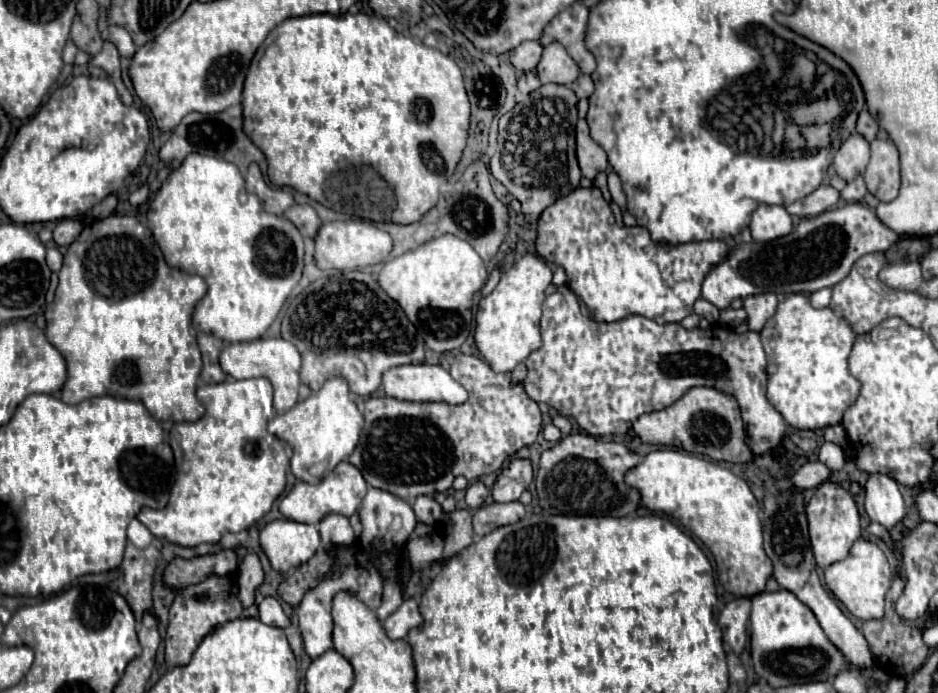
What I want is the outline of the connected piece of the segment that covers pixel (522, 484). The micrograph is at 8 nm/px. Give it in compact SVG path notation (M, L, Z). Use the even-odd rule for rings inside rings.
M520 458L510 460L510 464L498 474L498 480L494 484L496 502L518 500L520 494L530 486L530 482L532 482L530 460L520 460Z

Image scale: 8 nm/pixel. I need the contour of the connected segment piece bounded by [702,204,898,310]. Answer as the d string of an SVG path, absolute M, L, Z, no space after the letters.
M844 204L842 208L800 220L800 224L782 240L786 256L778 256L778 240L734 246L728 260L716 264L706 276L702 284L702 298L724 310L736 298L762 292L812 294L822 288L832 288L848 276L852 264L858 258L870 252L888 250L896 238L898 234L886 228L868 206Z

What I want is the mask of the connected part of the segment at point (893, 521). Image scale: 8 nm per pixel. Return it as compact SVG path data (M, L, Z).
M870 474L864 484L864 510L872 522L886 528L896 526L906 514L896 480L888 474Z

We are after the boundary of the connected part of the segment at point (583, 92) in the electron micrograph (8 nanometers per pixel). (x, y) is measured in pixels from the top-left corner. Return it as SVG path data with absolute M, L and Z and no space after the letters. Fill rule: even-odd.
M580 74L578 80L570 86L578 98L590 98L592 92L594 92L594 82L592 82L592 76L588 74Z

